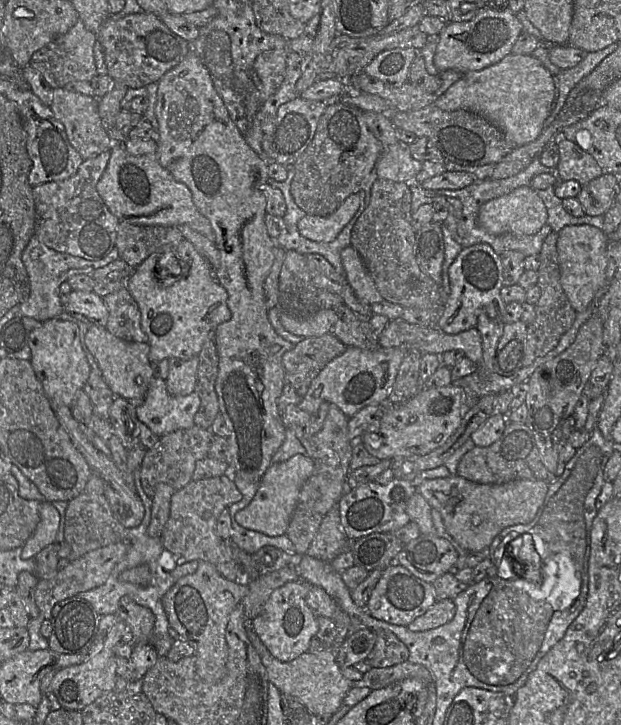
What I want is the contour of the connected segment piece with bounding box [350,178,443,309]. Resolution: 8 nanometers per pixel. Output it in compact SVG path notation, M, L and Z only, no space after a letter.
M378 178L373 183L369 204L354 224L350 245L364 260L383 300L403 308L443 309L441 286L423 273L416 262L411 199L406 183Z

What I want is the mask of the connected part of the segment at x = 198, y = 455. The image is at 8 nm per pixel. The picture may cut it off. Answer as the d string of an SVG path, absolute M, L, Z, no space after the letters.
M197 425L161 436L157 444L146 451L140 465L141 485L147 496L153 498L159 483L168 484L176 491L185 487L192 480L196 462L208 457L213 437L210 429Z

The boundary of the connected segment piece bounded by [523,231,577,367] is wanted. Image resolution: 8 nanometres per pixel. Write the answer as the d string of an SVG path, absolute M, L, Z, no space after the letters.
M551 231L545 238L539 253L540 266L537 270L538 280L536 285L540 288L540 298L535 304L535 319L527 325L523 367L528 367L535 359L553 350L558 345L561 337L570 329L577 314L560 283L557 240L558 233Z

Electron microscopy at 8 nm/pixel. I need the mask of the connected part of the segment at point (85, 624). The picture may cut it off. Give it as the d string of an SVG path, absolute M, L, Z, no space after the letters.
M77 596L57 603L51 612L52 633L47 639L49 649L57 653L85 652L96 638L100 616L92 605Z

